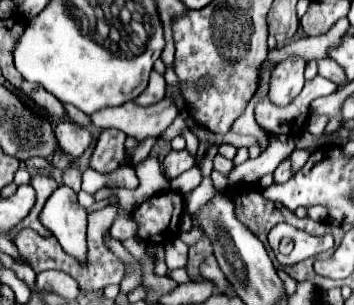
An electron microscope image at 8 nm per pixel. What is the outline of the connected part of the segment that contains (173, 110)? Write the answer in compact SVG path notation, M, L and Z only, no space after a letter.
M164 98L148 108L136 106L134 102L102 108L91 115L91 123L98 128L118 128L140 142L148 136L160 136L178 114L180 108L174 104L174 98Z

